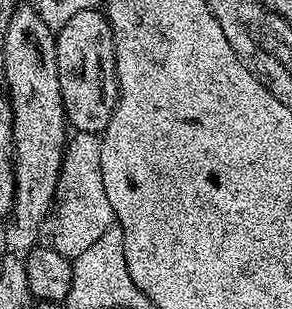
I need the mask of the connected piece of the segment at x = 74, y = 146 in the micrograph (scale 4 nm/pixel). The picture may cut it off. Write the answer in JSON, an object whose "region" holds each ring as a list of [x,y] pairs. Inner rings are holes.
{"region":[[[76,131],[68,139],[64,150],[49,224],[50,245],[65,257],[73,259],[83,254],[115,223],[116,216],[103,185],[101,137],[95,132]]]}

